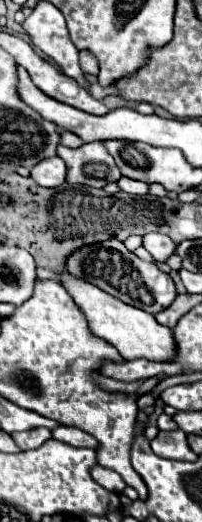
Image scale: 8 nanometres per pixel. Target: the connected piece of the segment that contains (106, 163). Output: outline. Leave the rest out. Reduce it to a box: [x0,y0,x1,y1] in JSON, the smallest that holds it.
[58,143,122,189]

